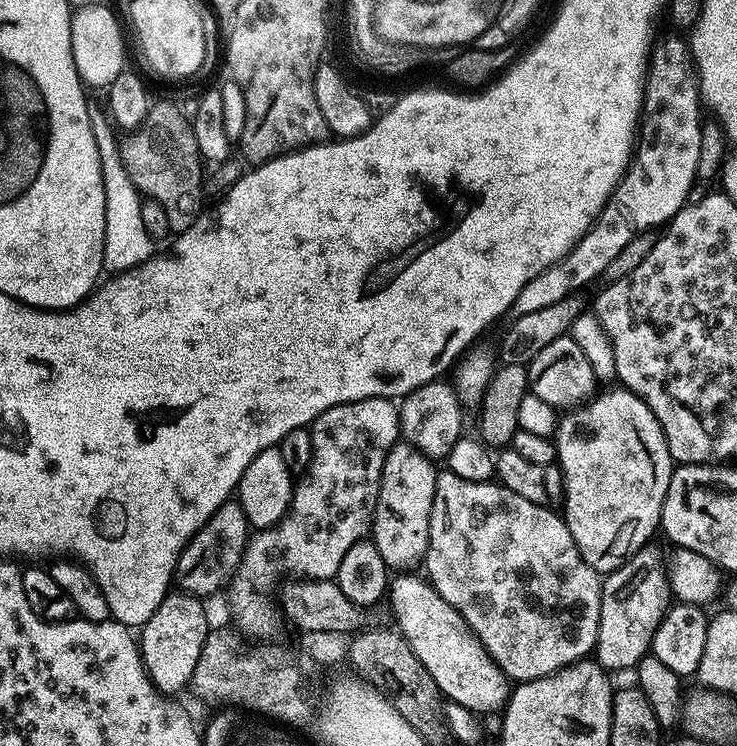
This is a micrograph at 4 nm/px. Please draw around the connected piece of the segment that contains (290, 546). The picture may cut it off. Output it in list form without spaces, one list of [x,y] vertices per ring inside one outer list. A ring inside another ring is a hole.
[[[383,396],[365,398],[349,404],[335,404],[323,412],[310,425],[312,433],[312,461],[309,462],[304,476],[295,481],[292,489],[292,504],[288,513],[272,528],[253,531],[248,537],[230,584],[236,587],[232,592],[232,604],[248,612],[260,600],[260,592],[268,592],[279,580],[296,576],[301,581],[331,581],[342,557],[354,542],[365,539],[372,526],[372,516],[376,512],[376,499],[382,478],[382,466],[388,451],[401,439],[400,409],[391,399]]]

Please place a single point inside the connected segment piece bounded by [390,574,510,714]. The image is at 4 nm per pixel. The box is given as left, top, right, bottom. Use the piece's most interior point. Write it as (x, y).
(467, 674)

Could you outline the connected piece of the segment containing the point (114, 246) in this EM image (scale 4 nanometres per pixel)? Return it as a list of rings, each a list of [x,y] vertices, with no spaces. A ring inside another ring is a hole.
[[[112,151],[100,156],[102,165],[102,182],[106,194],[106,234],[104,235],[104,272],[115,274],[129,272],[132,268],[148,263],[153,259],[154,241],[146,234],[146,225],[142,222],[142,195],[135,188],[119,155]]]

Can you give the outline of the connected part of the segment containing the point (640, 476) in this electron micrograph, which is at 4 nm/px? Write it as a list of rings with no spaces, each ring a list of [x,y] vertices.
[[[616,386],[613,392],[603,392],[604,391],[601,391],[591,403],[581,407],[575,414],[565,415],[568,417],[566,417],[565,420],[563,417],[563,419],[559,421],[554,437],[556,441],[558,467],[560,471],[564,473],[564,503],[562,505],[564,523],[567,524],[570,534],[574,538],[574,546],[578,546],[578,554],[582,554],[582,558],[585,562],[598,574],[607,574],[621,568],[639,548],[645,547],[645,545],[651,541],[648,539],[650,539],[655,532],[658,532],[662,506],[666,502],[666,490],[670,486],[670,478],[674,471],[674,461],[668,449],[664,431],[658,422],[658,418],[654,418],[654,414],[649,410],[648,403],[642,398],[635,396],[633,392],[628,391],[628,389],[623,386]]]

